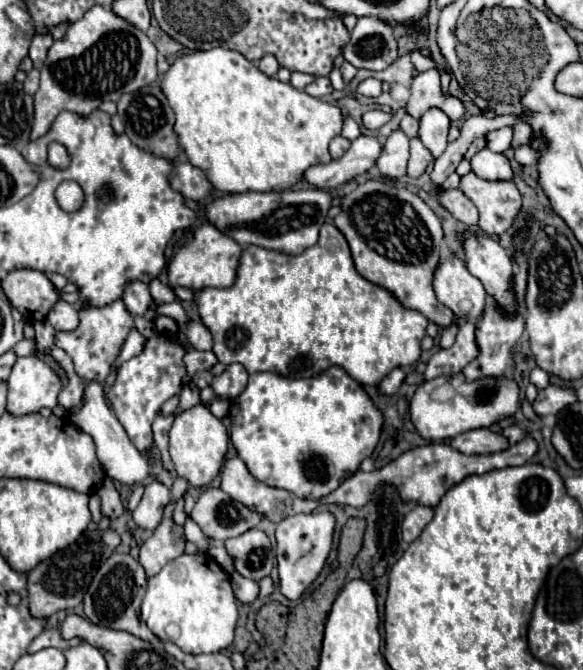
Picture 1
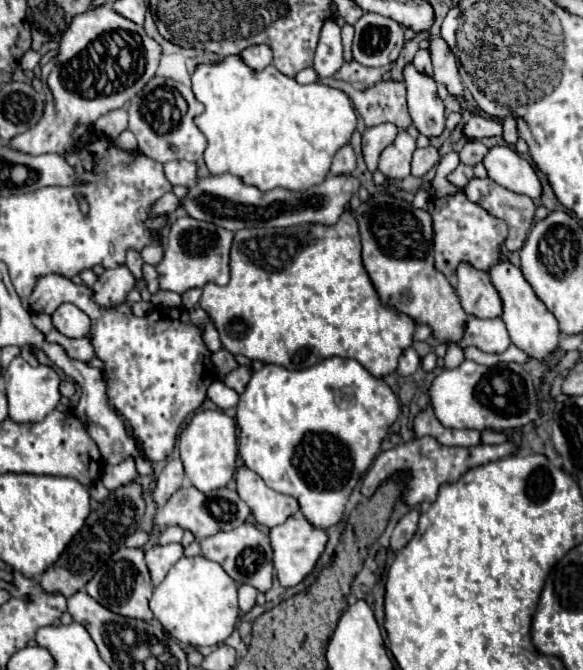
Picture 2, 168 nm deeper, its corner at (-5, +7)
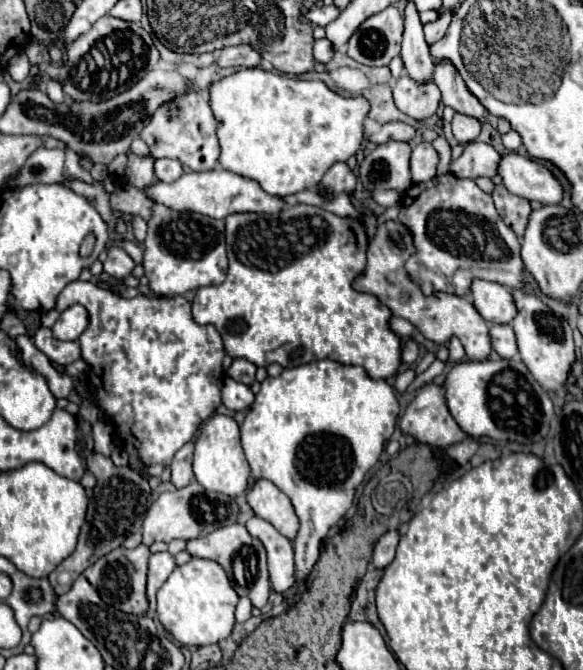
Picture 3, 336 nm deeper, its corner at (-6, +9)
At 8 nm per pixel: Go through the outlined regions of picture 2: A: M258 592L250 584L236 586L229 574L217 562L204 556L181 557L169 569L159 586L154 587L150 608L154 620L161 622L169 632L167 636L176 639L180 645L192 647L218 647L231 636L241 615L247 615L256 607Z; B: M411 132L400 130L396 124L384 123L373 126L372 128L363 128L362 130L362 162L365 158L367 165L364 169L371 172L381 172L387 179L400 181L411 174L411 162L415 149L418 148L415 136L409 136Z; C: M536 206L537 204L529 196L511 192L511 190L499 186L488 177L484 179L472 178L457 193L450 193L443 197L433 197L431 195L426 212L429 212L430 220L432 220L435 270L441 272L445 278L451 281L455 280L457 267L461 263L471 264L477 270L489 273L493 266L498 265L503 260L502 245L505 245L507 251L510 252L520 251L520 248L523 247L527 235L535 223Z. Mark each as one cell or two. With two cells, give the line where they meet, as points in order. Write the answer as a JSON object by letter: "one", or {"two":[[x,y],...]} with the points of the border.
{"A":{"two":[[238,586],[237,607],[241,614]]},"B":{"two":[[400,130],[378,155],[377,170]]},"C":{"two":[[462,189],[470,199],[498,217],[506,225],[507,235],[504,239],[504,244]]}}

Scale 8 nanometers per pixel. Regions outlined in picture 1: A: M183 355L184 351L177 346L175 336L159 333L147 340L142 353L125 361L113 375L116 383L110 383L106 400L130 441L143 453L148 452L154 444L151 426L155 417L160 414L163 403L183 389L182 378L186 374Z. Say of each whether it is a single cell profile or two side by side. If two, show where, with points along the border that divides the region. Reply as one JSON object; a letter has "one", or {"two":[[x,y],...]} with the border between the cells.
{"A":"one"}

